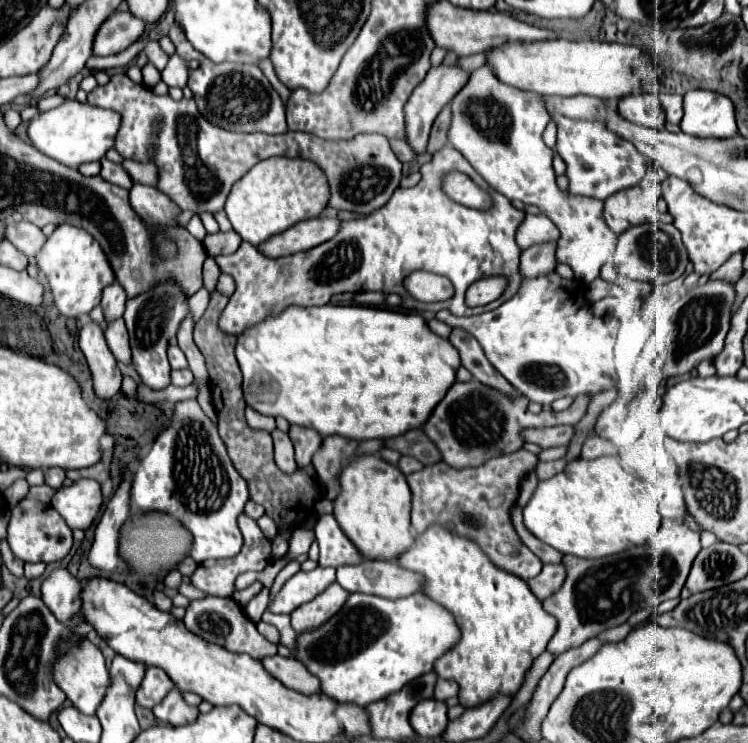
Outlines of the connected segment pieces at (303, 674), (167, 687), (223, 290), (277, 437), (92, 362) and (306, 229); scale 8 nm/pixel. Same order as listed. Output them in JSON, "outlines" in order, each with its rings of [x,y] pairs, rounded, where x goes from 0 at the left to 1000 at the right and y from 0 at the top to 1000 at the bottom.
{"outlines":[[[[358,883],[348,888],[356,904],[361,904],[366,913],[372,913],[380,923],[393,926],[404,934],[422,934],[428,931],[428,918],[422,910],[412,907],[412,902],[393,886],[377,886],[377,883]]],[[[195,899],[195,910],[182,929],[182,945],[193,953],[203,953],[214,945],[227,929],[233,926],[233,918],[225,913],[225,907],[214,899]]],[[[294,369],[291,374],[291,382],[289,382],[289,390],[299,398],[307,398],[313,393],[313,377],[305,371],[305,369]]],[[[366,579],[364,584],[366,590],[366,619],[369,619],[369,627],[382,633],[382,638],[388,635],[396,635],[396,619],[393,619],[393,600],[390,600],[390,592],[385,584],[374,581],[374,579]]],[[[118,431],[104,447],[104,463],[118,485],[128,530],[134,536],[155,533],[163,520],[163,501],[155,479],[144,471],[134,436]]],[[[430,291],[414,293],[385,307],[380,315],[364,318],[358,326],[350,326],[348,336],[361,347],[374,347],[404,336],[414,336],[447,320],[455,312],[455,304],[457,299],[452,293],[430,293]]]]}

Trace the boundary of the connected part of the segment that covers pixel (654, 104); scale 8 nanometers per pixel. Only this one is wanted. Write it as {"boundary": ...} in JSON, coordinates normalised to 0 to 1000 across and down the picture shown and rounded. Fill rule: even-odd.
{"boundary":[[[842,127],[834,129],[829,137],[834,137],[829,145],[829,156],[842,164],[853,164],[861,170],[869,170],[874,175],[885,175],[890,167],[888,145],[882,143],[880,132],[874,127]]]}

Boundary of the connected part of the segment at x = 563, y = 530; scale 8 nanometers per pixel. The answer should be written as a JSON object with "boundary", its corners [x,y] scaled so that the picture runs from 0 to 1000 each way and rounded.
{"boundary":[[[821,614],[765,619],[754,635],[719,651],[698,692],[709,719],[746,743],[773,751],[805,751],[834,743],[866,729],[872,708],[874,713],[877,705],[882,711],[880,673]]]}

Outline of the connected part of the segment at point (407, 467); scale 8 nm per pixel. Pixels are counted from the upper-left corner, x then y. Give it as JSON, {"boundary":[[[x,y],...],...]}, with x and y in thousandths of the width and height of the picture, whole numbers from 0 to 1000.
{"boundary":[[[537,614],[537,616],[535,616],[535,622],[532,622],[532,630],[545,641],[548,635],[564,633],[564,630],[567,630],[567,624],[564,624],[564,622],[559,622],[559,619],[556,619],[556,616],[551,616],[551,614]]]}

